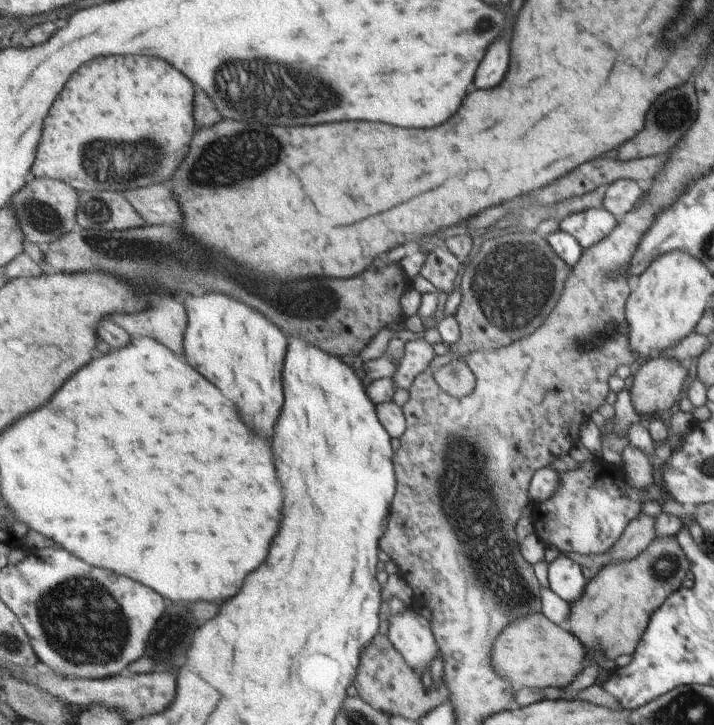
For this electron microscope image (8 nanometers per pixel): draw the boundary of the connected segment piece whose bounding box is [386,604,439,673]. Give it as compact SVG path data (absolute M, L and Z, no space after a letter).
M410 604L404 612L387 618L389 630L386 635L394 648L404 657L408 666L418 673L424 672L424 666L436 658L439 645L428 620L414 612Z

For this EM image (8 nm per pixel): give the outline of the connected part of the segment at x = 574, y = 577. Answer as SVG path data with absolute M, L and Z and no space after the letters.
M562 554L549 564L547 576L554 595L558 594L568 603L580 596L585 585L580 565Z

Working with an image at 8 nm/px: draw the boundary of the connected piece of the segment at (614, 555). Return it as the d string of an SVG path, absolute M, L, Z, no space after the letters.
M642 512L632 520L627 525L627 530L623 537L619 538L609 549L611 553L610 563L617 563L618 561L636 557L656 539L655 518Z

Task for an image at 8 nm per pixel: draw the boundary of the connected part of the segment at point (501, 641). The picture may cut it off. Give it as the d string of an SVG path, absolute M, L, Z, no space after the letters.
M542 612L528 614L509 622L493 642L491 661L496 674L508 678L514 686L543 689L564 686L584 668L583 646L575 635L550 621Z

